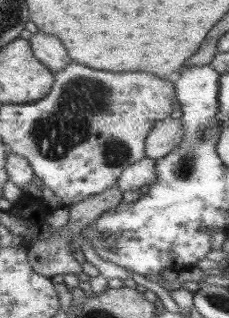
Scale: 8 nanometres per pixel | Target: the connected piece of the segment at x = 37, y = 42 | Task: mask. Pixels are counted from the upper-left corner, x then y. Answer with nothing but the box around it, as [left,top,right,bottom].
[29,33,69,75]

